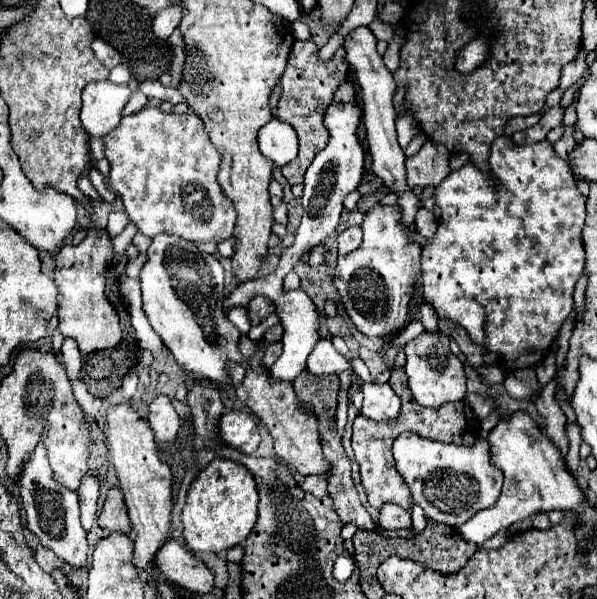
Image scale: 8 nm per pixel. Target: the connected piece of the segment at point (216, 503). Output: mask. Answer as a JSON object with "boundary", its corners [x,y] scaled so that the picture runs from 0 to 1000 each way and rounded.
{"boundary":[[[357,766],[320,806],[303,856],[310,913],[323,923],[370,923],[404,910],[430,870],[430,810],[424,793],[394,770]]]}

